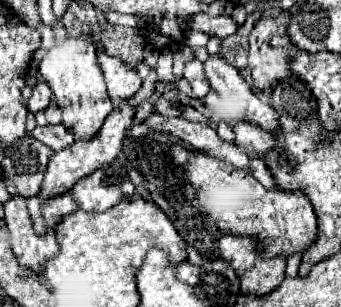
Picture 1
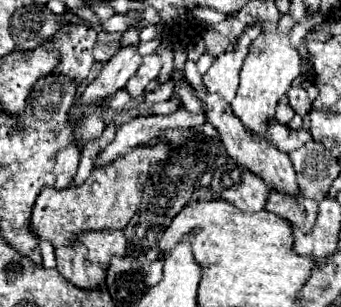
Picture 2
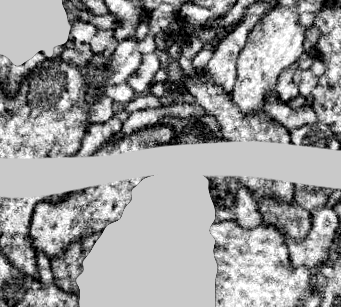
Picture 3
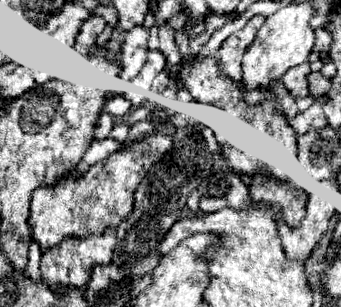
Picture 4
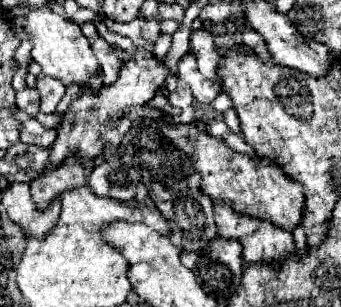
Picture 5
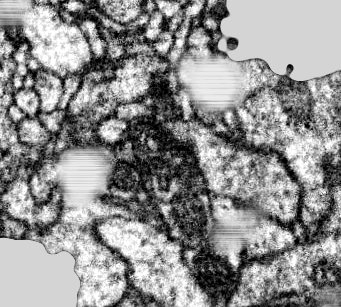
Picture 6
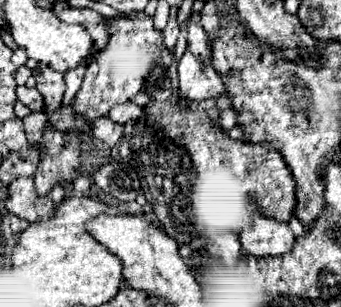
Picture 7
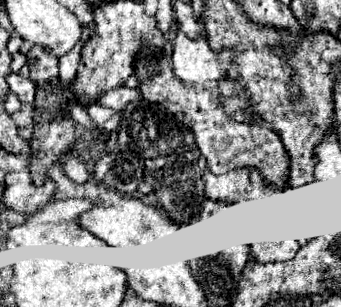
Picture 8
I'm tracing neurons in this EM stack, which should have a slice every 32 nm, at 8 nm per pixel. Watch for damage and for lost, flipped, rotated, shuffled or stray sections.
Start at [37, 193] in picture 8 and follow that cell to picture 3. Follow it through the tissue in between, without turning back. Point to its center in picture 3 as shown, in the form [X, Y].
[313, 250]

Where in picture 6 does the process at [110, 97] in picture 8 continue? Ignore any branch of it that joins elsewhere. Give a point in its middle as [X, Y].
[134, 111]

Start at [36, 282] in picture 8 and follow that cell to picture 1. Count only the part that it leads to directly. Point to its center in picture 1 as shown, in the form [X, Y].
[96, 274]

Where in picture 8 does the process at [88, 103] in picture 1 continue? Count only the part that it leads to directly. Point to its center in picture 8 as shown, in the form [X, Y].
[35, 14]

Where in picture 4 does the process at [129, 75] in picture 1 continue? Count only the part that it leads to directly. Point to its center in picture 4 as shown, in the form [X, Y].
[228, 58]

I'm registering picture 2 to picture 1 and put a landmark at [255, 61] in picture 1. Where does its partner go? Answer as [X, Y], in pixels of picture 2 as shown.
[86, 60]

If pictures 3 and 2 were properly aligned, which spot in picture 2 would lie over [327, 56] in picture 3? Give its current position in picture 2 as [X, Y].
[324, 78]

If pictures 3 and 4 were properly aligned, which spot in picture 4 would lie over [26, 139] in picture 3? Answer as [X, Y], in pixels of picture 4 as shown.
[22, 161]

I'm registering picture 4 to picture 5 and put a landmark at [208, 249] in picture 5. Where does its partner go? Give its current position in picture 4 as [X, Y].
[120, 271]

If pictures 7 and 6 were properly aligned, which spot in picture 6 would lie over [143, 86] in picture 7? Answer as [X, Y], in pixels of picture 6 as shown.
[143, 88]

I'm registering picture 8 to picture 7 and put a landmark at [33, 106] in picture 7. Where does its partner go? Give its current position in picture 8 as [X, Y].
[25, 100]

